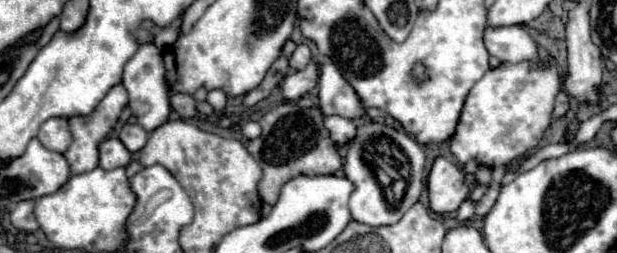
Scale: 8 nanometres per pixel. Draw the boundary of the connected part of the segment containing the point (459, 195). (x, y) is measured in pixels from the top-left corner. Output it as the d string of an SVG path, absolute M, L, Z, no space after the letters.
M438 157L428 175L428 195L434 213L450 213L470 195L470 181L462 167L446 157Z

